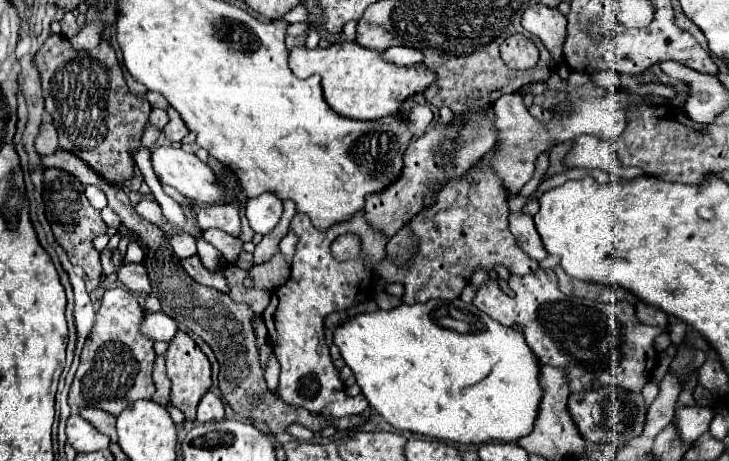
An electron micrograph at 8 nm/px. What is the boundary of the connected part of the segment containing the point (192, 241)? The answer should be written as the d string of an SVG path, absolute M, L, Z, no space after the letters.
M176 230L176 234L172 234L172 248L176 252L178 258L188 258L196 254L196 238Z

